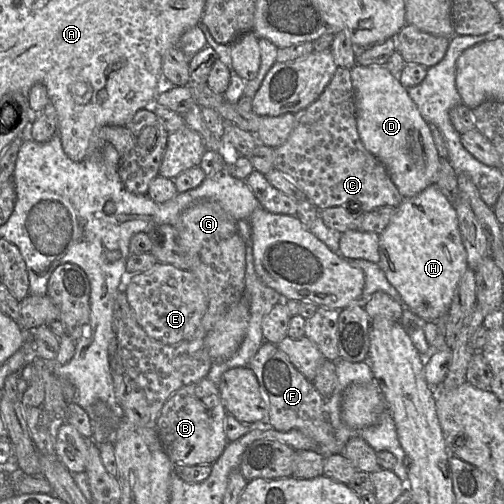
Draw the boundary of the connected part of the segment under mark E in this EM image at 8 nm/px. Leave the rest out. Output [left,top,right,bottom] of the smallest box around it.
[123,262,206,345]

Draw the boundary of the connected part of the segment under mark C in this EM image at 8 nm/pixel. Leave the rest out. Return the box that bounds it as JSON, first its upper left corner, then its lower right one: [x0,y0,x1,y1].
[274,67,403,214]

